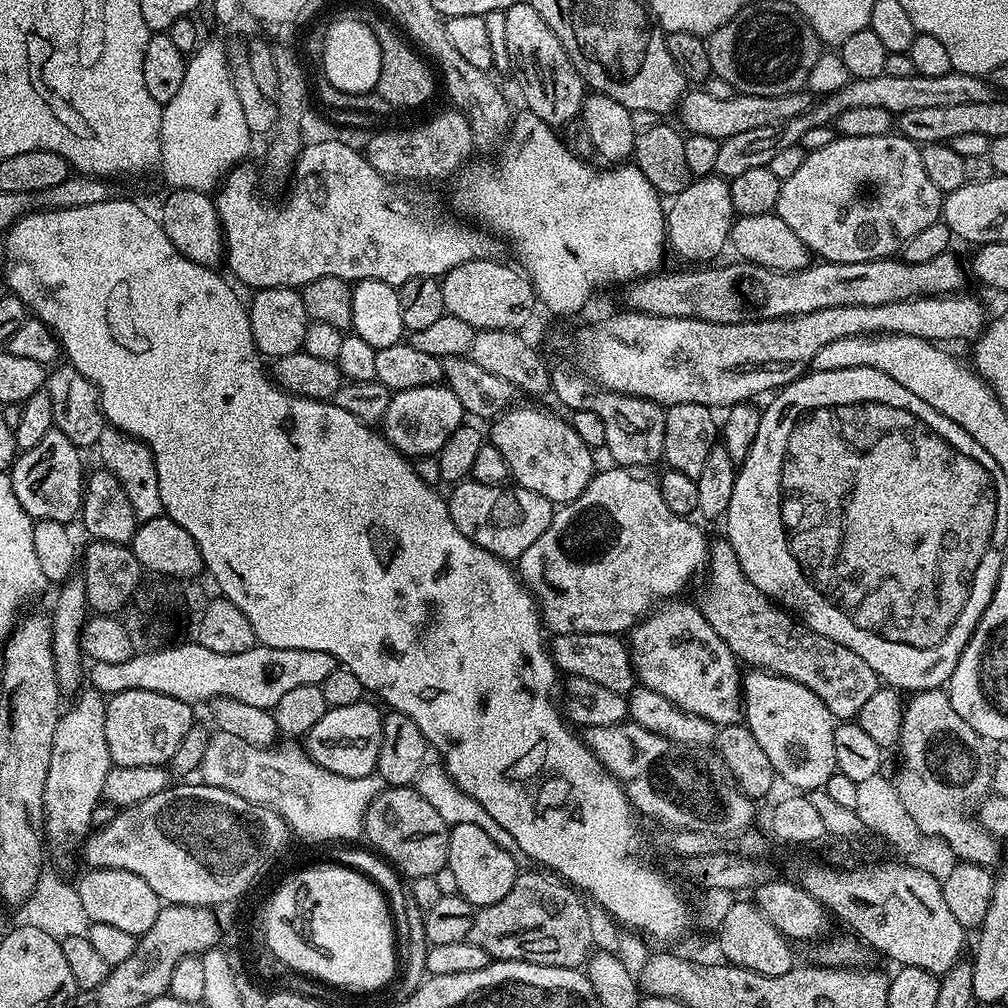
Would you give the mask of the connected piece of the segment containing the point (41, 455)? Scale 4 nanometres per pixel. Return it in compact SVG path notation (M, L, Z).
M55 426L35 446L23 449L17 455L10 469L14 495L22 504L22 510L34 521L49 520L68 526L72 519L75 521L79 517L86 483L86 471L80 456L81 449Z

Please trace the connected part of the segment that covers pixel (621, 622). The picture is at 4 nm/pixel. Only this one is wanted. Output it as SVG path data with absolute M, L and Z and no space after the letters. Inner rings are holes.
M623 466L611 467L597 471L578 498L559 505L550 526L542 530L542 538L520 555L518 575L535 596L549 633L627 633L661 602L679 597L696 572L705 571L709 563L710 540L698 525L691 524L689 517L674 514L653 481L651 484Z

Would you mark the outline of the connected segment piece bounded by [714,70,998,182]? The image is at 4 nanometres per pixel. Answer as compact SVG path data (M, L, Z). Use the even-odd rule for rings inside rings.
M950 71L937 76L911 76L898 78L891 74L884 74L878 78L862 78L861 80L849 79L842 90L834 94L817 99L808 111L803 112L798 118L790 118L785 124L774 126L758 126L758 130L746 130L742 134L734 134L730 138L720 141L718 146L718 159L714 161L714 173L731 181L738 178L745 170L751 168L766 168L770 158L778 154L778 150L800 143L802 134L811 128L827 128L840 115L842 110L855 110L858 106L882 106L882 110L899 114L906 110L918 110L937 106L962 106L970 102L994 102L998 98L998 89L994 87L991 79L962 74Z

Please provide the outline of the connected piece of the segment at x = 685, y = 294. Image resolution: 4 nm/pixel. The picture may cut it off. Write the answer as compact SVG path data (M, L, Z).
M951 251L938 254L938 258L934 258L931 262L906 262L902 258L885 258L882 260L871 260L870 262L812 262L808 267L798 270L797 272L779 272L778 270L770 270L763 268L757 264L749 264L747 262L735 262L736 264L724 264L721 268L712 268L716 266L704 266L701 272L667 272L661 270L652 273L650 276L643 276L641 280L633 280L623 289L624 300L629 309L634 312L645 312L651 316L677 316L678 318L694 318L695 320L705 320L706 322L714 322L715 324L743 324L746 320L778 320L781 318L791 318L793 316L801 316L802 314L810 314L818 310L826 310L830 306L882 306L886 302L902 302L903 300L913 300L919 296L950 296L960 294L965 291L964 288L964 272L966 276L966 268L960 265L960 260L956 256L952 256Z

